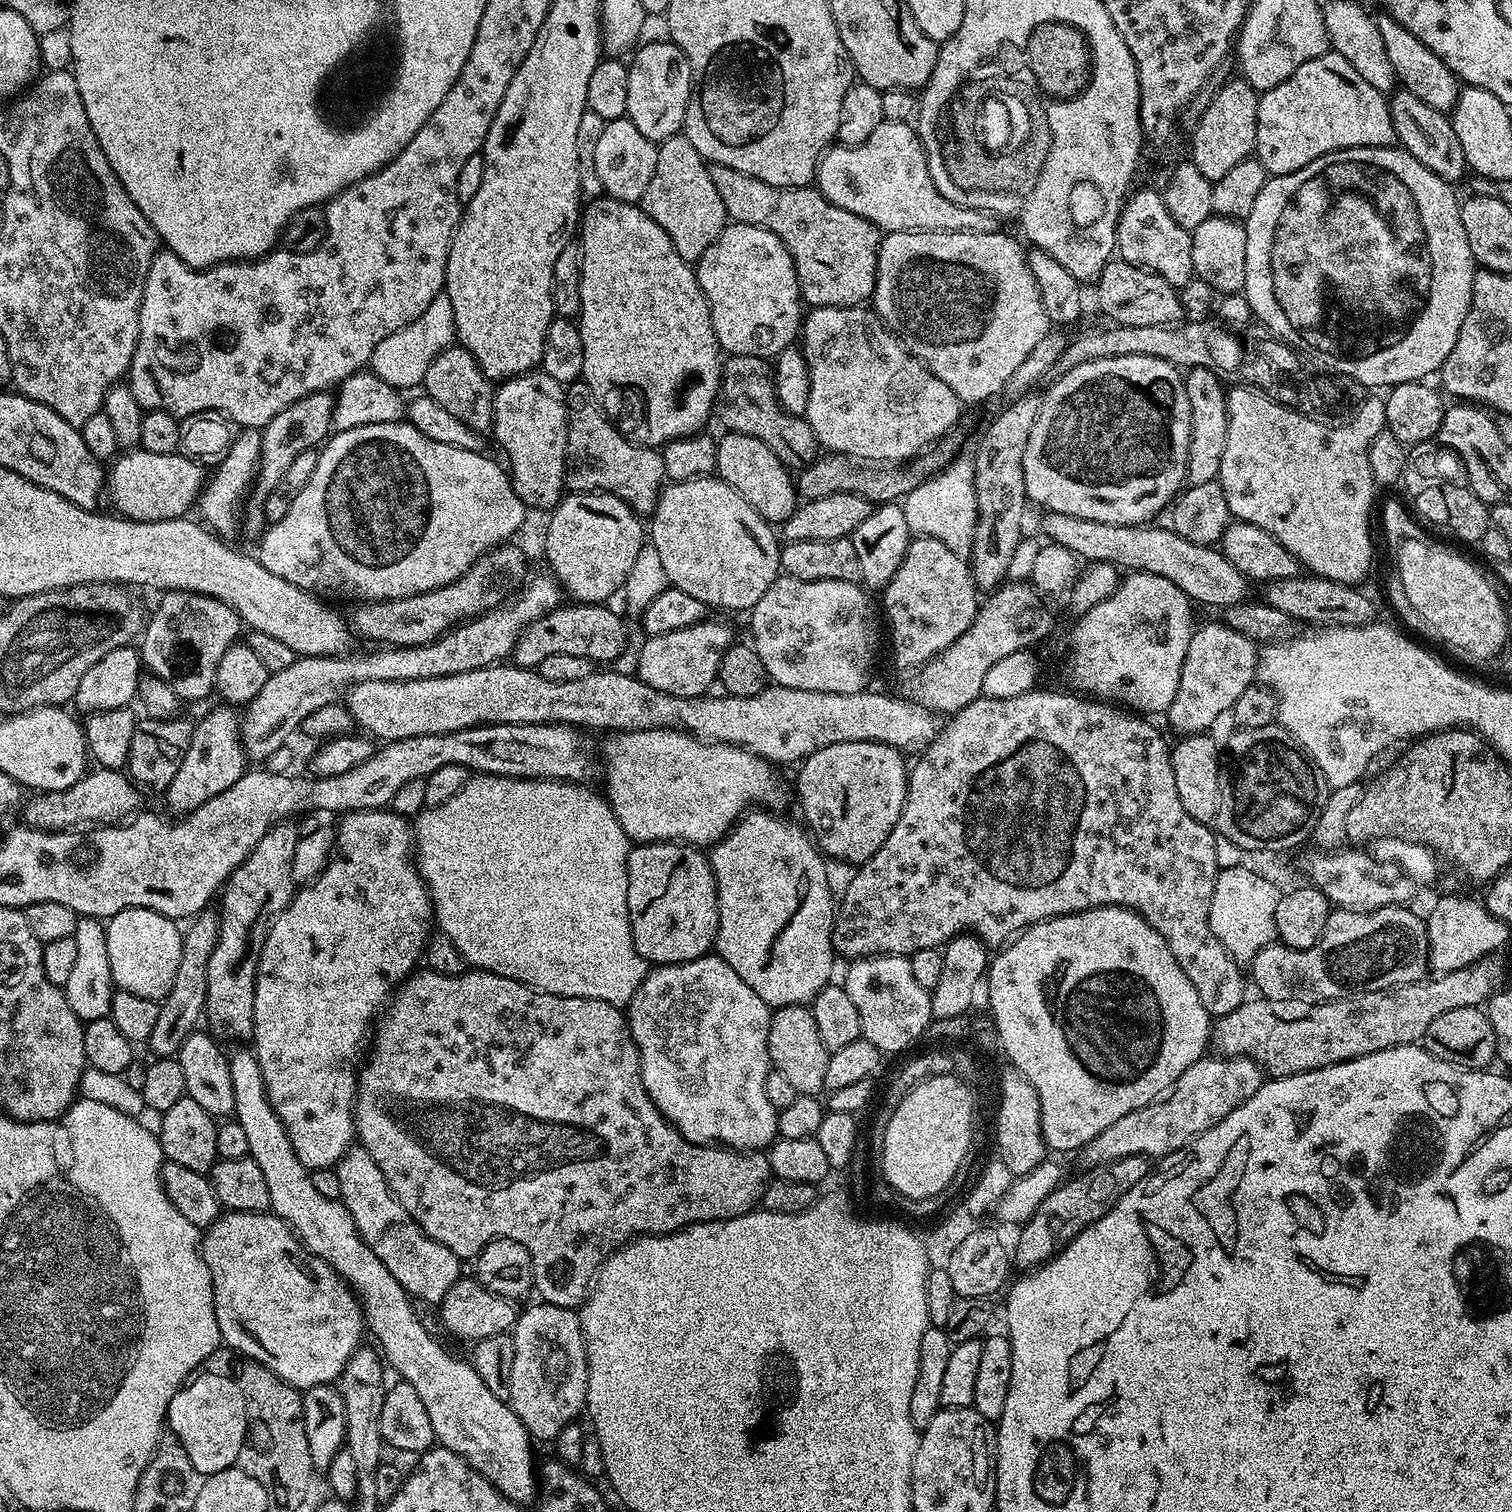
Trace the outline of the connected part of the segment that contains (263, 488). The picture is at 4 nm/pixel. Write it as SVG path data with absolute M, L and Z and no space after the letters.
M331 391L311 392L306 398L286 406L282 414L274 414L274 418L261 431L260 465L256 469L254 483L250 488L250 495L242 508L243 531L263 533L266 527L264 519L264 499L282 482L282 474L286 474L290 462L302 450L316 448L325 443L332 425L332 405L334 396Z

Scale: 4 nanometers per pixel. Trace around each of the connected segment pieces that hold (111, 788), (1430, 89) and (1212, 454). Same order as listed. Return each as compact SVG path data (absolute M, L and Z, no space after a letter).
M99 766L93 769L93 772L92 769L85 771L80 780L66 790L33 795L33 800L23 805L23 823L40 828L44 832L63 832L75 829L77 826L120 824L141 811L141 789L133 784L123 771Z
M1380 14L1375 17L1378 26L1378 34L1382 34L1382 46L1386 46L1386 55L1390 58L1390 66L1394 66L1394 74L1397 81L1402 85L1403 91L1414 94L1414 98L1419 98L1421 102L1426 102L1426 106L1434 106L1434 110L1445 114L1451 113L1452 107L1458 102L1458 94L1462 87L1461 81L1456 79L1450 66L1434 54L1406 26L1402 26L1393 16Z
M1190 368L1184 376L1186 398L1190 398L1190 454L1188 455L1189 485L1217 479L1222 466L1222 453L1226 451L1228 429L1228 392L1210 368Z

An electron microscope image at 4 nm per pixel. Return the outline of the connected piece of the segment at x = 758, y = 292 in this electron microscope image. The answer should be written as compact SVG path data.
M725 226L722 234L718 234L718 238L712 243L712 248L706 250L706 254L702 254L702 258L698 262L695 269L698 282L702 286L702 290L708 299L710 306L710 318L714 322L714 334L716 335L716 343L728 356L763 356L765 358L774 358L778 355L781 348L789 347L792 340L797 339L798 325L802 320L801 301L798 299L798 289L796 286L796 271L794 270L794 262L788 258L786 246L780 242L778 237L773 236L770 230L765 228L749 228L747 226Z

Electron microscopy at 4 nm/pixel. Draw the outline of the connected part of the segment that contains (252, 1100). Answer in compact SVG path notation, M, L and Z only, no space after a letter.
M248 1050L229 1055L228 1065L230 1078L234 1082L234 1118L242 1126L246 1139L250 1141L249 1156L254 1162L258 1162L262 1175L266 1177L266 1186L270 1189L271 1211L292 1229L296 1239L309 1252L322 1258L338 1275L343 1276L349 1288L362 1301L367 1331L370 1336L372 1332L373 1338L377 1340L375 1343L387 1367L391 1371L393 1368L399 1379L414 1386L418 1398L422 1398L426 1405L426 1414L430 1414L430 1426L434 1426L436 1444L461 1456L470 1467L478 1470L478 1474L482 1474L482 1478L489 1480L501 1494L513 1500L515 1504L531 1505L531 1500L533 1503L538 1496L538 1464L536 1468L535 1462L532 1461L534 1441L529 1436L526 1426L522 1426L518 1414L514 1414L505 1397L496 1396L494 1390L490 1390L490 1386L486 1386L486 1382L478 1378L467 1359L459 1360L458 1357L451 1356L434 1340L436 1338L433 1333L426 1331L421 1322L418 1322L414 1310L411 1309L409 1292L399 1284L393 1274L390 1274L390 1270L386 1270L382 1258L378 1258L378 1254L374 1254L374 1250L366 1246L366 1242L358 1234L358 1226L354 1226L354 1218L350 1218L350 1210L346 1210L344 1201L318 1194L318 1189L312 1181L312 1172L306 1166L302 1166L302 1162L298 1162L298 1154L294 1154L290 1146L290 1138L286 1134L284 1124L270 1106L255 1051Z

